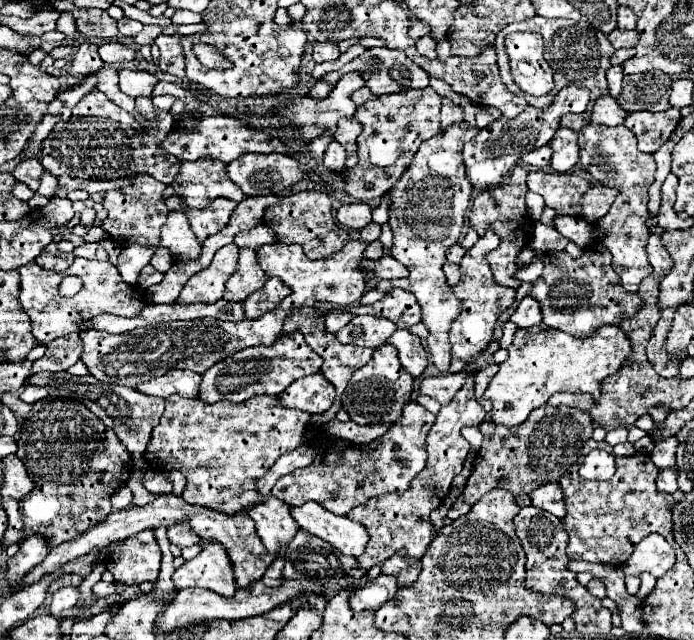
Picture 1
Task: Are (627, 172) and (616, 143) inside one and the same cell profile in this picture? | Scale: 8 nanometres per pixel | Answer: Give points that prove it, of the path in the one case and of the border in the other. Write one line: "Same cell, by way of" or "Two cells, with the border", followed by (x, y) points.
Same cell, by way of (622, 158)

